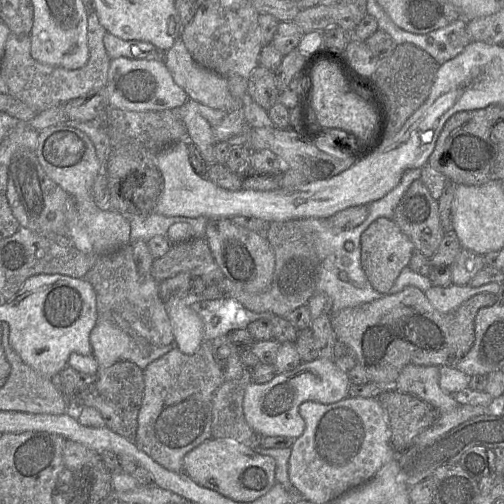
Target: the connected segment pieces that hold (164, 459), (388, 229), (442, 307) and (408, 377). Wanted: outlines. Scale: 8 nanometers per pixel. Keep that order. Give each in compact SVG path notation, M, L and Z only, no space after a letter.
M203 341L193 354L185 354L178 348L173 348L151 362L143 370L143 377L145 389L134 443L164 468L182 471L184 455L212 438L212 399L217 388L225 381L222 370L212 356L211 341Z
M380 217L361 234L361 266L372 286L388 294L402 269L409 266L415 246L393 219Z
M496 282L480 287L452 284L448 287L432 286L425 291L425 295L435 309L442 313L448 313L476 294L487 292L497 294L500 289L501 283Z
M407 365L393 387L400 392L417 396L430 404L437 413L450 411L459 405L452 394L441 389L438 366Z

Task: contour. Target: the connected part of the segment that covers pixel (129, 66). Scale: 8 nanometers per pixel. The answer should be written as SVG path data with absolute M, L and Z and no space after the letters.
M125 57L111 60L106 90L110 108L136 112L171 110L189 100L185 91L174 82L163 60Z

